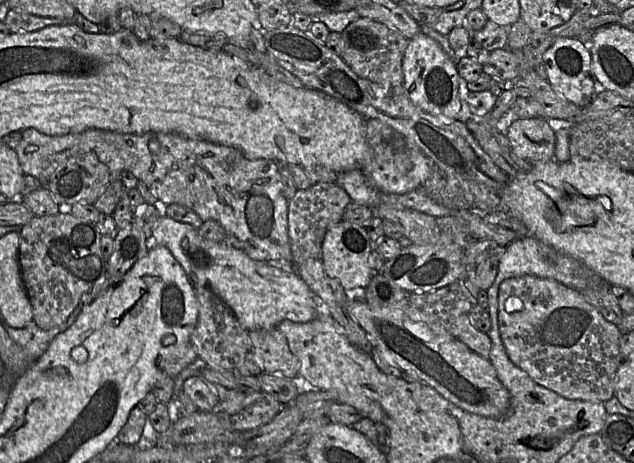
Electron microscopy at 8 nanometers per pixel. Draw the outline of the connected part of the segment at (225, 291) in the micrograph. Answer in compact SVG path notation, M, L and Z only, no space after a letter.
M160 208L160 214L153 226L152 245L167 247L193 286L210 288L232 309L247 331L277 328L283 320L306 323L316 317L318 300L295 270L286 271L267 261L253 260L227 242L205 240L192 225L168 217L165 208Z

